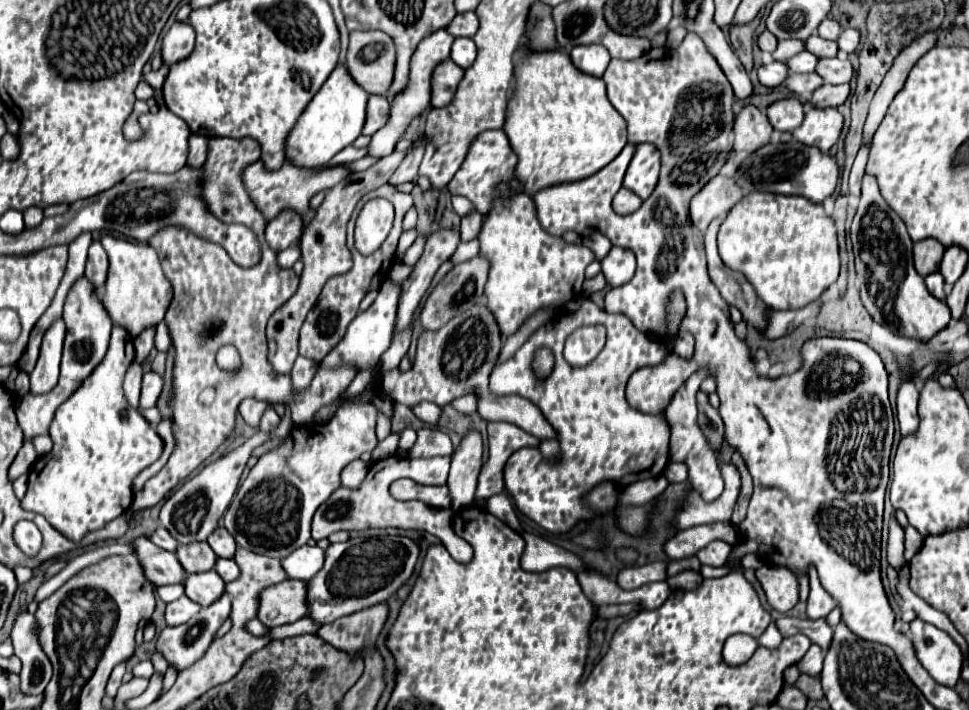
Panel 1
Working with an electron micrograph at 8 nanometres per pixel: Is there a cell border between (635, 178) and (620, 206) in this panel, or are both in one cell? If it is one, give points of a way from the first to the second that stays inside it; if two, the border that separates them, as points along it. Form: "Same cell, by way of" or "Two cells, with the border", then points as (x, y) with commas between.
Two cells, with the border (623, 187), (627, 188), (629, 191), (634, 192), (634, 194), (636, 194), (637, 197), (640, 197), (643, 201)

